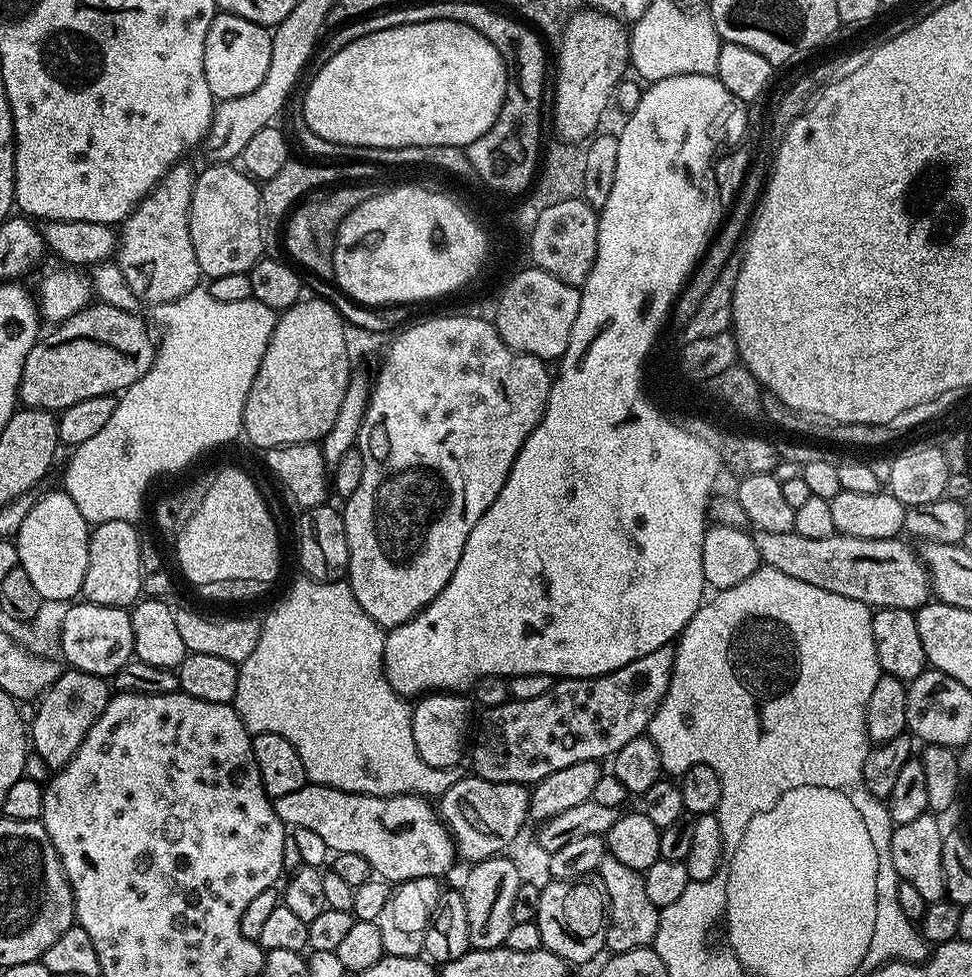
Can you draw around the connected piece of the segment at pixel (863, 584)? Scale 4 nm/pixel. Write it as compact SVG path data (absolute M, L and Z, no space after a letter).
M793 531L786 534L756 532L755 537L761 565L782 570L782 574L798 578L798 582L810 582L810 586L818 586L818 590L830 590L830 594L842 594L842 598L854 598L873 610L877 608L915 610L929 603L932 596L928 567L920 559L917 549L903 544L903 539L850 538L839 534L830 538L802 538L802 534Z

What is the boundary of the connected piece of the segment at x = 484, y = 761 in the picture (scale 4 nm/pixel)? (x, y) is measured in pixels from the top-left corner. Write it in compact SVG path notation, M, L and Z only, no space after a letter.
M672 646L650 650L650 654L610 674L560 678L539 698L509 698L505 704L483 709L479 713L474 739L470 744L471 771L490 782L514 782L535 786L542 778L546 778L546 774L554 774L554 770L562 770L565 766L574 766L574 762L607 761L618 750L622 750L622 746L626 746L630 738L638 738L647 733L648 724L654 718L670 686L675 657L676 649Z

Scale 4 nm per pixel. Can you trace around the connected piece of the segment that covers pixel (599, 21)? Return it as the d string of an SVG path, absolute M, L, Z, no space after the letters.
M581 10L572 15L559 37L560 69L556 72L556 128L564 142L584 142L597 131L600 119L612 100L612 91L630 68L628 38L630 32L625 21L617 16L595 10Z

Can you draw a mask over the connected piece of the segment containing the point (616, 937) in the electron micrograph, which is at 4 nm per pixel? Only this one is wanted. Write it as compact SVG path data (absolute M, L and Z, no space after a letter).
M605 854L598 869L598 883L608 898L607 951L615 954L649 947L658 934L660 909L654 906L654 902L650 902L646 894L644 873L630 870L630 866L618 862L618 858Z

